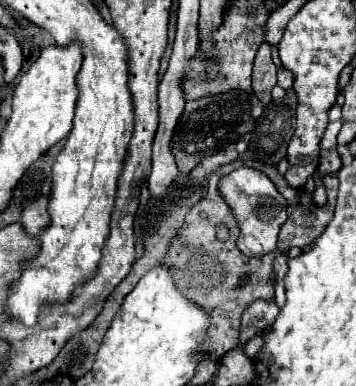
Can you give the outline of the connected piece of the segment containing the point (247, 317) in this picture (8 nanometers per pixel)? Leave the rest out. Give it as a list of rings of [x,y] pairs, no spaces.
[[[255,300],[253,304],[249,304],[245,314],[241,316],[243,322],[241,322],[237,346],[243,346],[249,338],[253,338],[255,334],[269,328],[271,322],[277,318],[277,314],[279,314],[279,308],[277,308],[275,300]]]

